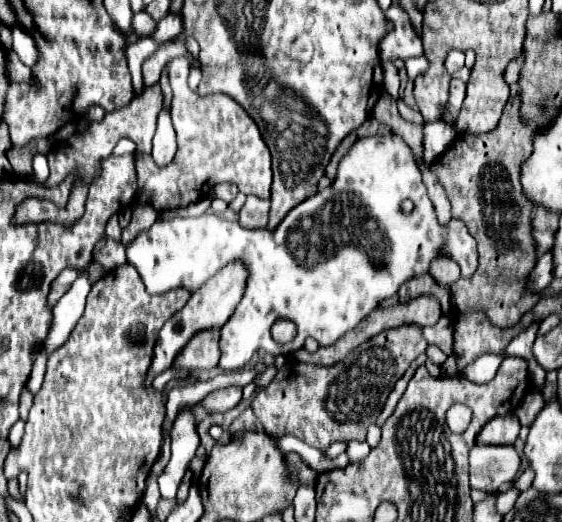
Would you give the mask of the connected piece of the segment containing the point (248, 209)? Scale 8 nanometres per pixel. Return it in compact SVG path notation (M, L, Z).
M247 197L247 203L239 211L241 227L247 227L247 229L267 227L269 207L271 207L271 201L263 201L263 199L257 199L257 197Z

